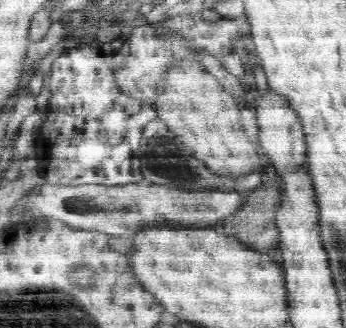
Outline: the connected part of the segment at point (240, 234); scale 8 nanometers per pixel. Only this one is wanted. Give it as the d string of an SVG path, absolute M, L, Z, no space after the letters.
M268 169L265 171L265 180L261 186L257 186L257 190L252 192L249 196L248 204L245 204L245 208L232 216L231 219L227 219L227 222L223 222L225 228L225 234L229 238L235 238L239 240L245 247L253 248L253 250L267 253L268 249L278 248L281 241L281 233L277 230L277 210L281 208L281 195L275 178L276 171Z

